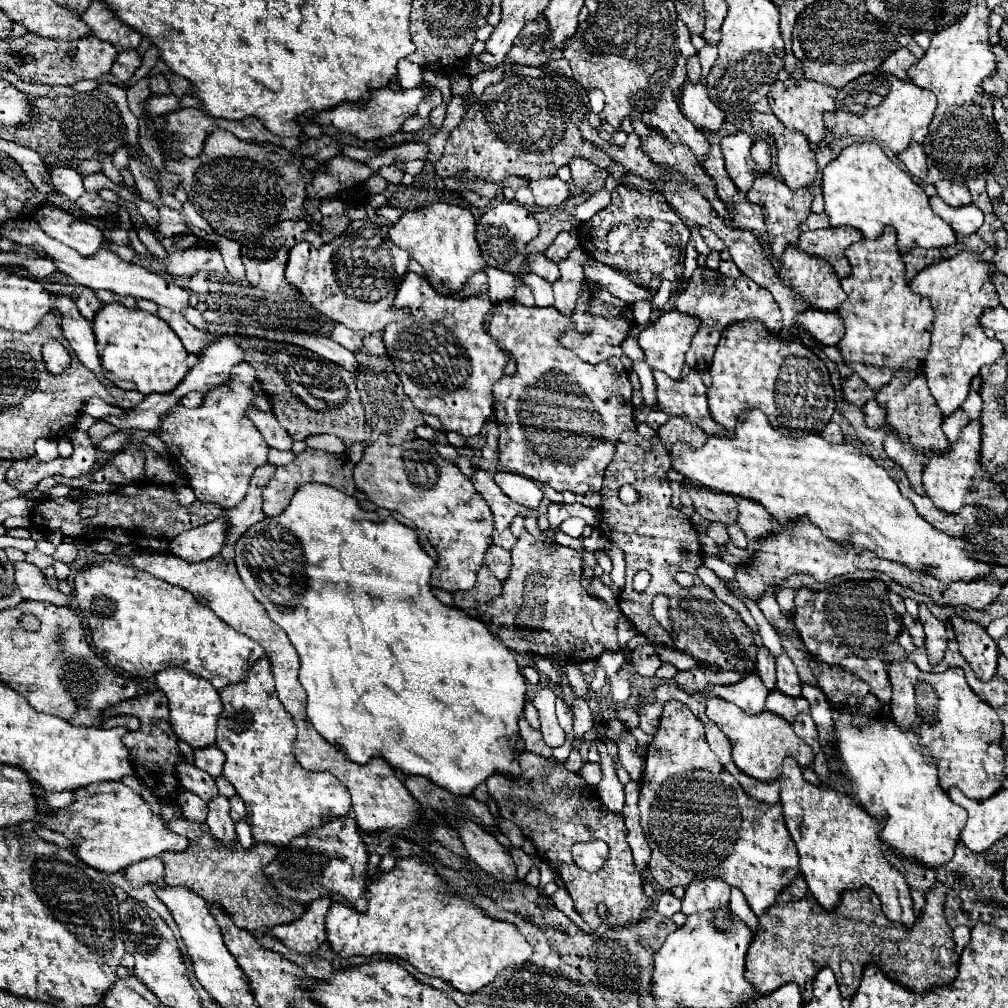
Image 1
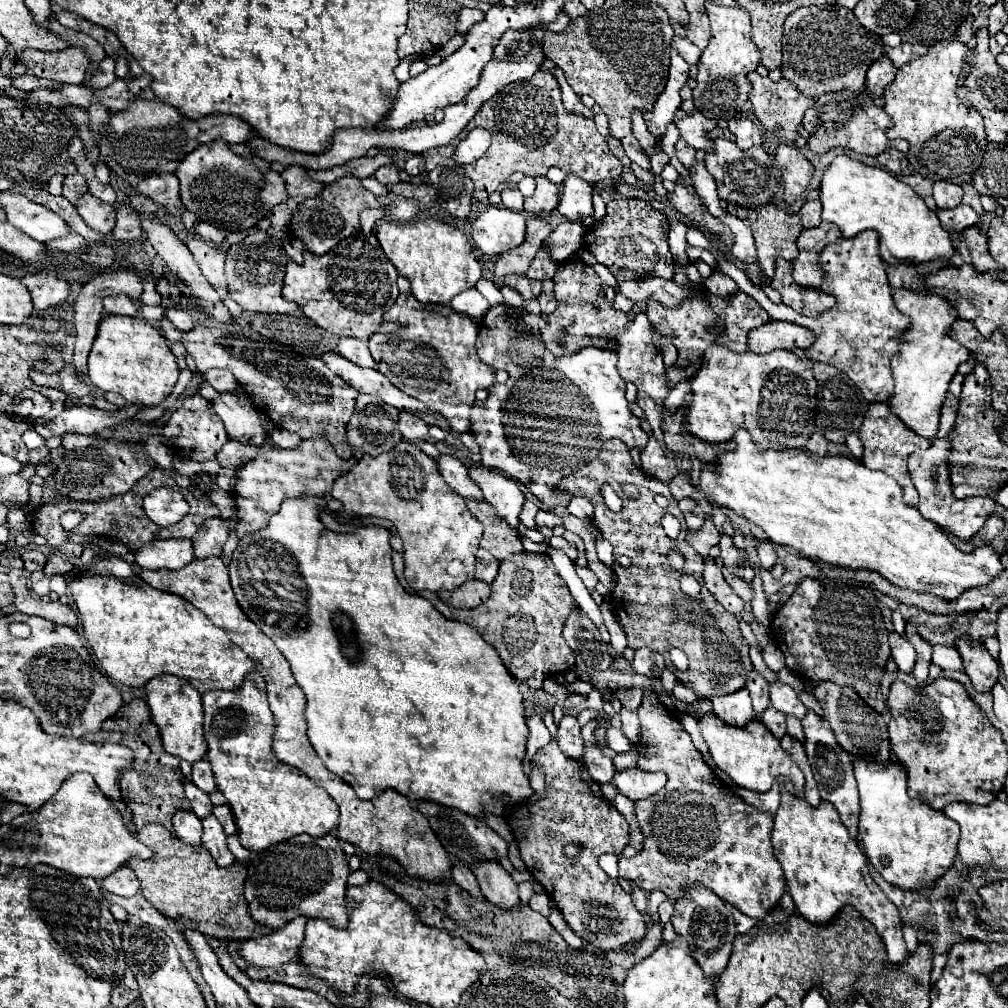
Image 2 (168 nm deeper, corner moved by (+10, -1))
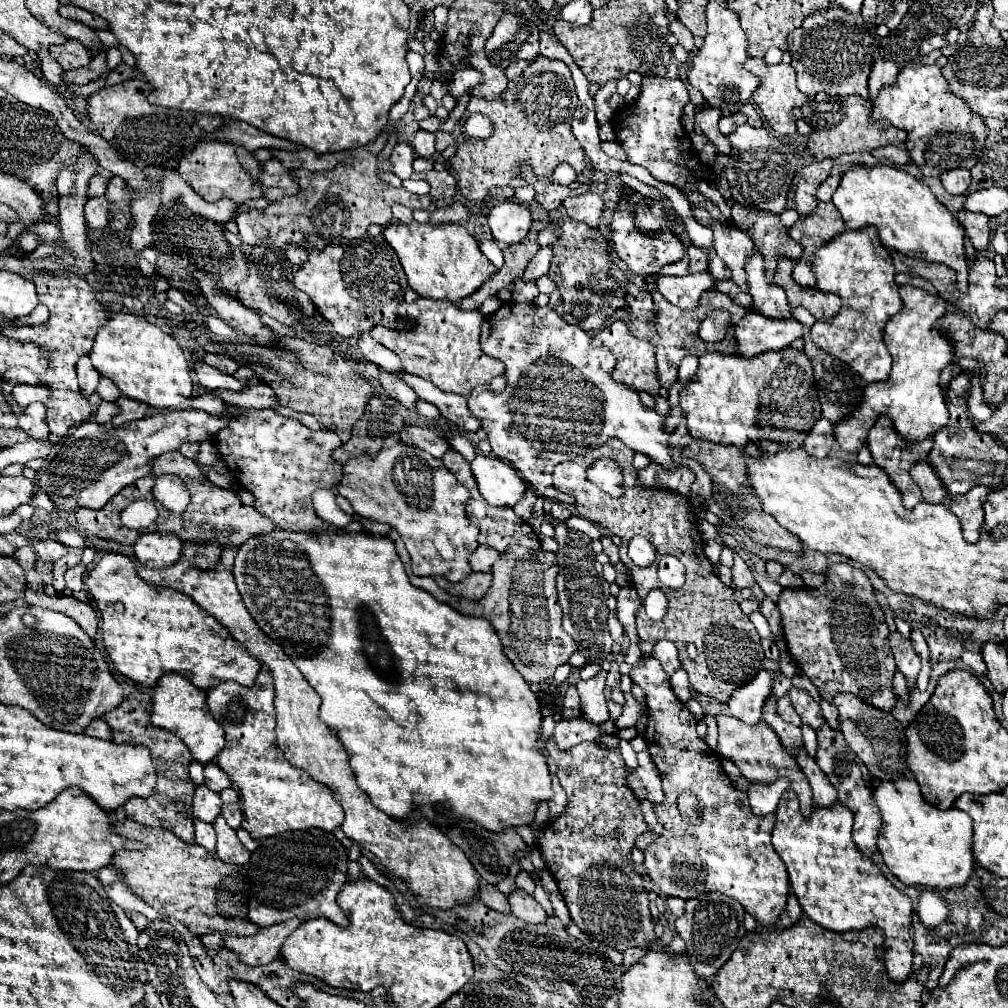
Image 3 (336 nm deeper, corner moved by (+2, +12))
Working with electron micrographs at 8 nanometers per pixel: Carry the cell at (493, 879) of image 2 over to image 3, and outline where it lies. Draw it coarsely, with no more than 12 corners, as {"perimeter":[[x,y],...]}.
{"perimeter":[[519,889],[509,897],[513,915],[525,923],[545,923],[547,913]]}

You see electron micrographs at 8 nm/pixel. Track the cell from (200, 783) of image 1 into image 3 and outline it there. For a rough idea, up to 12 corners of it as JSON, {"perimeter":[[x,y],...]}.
{"perimeter":[[205,785],[193,797],[193,817],[213,825],[221,799]]}

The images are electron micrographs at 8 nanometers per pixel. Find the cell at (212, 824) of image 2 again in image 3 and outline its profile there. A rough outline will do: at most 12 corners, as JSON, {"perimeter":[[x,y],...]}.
{"perimeter":[[221,815],[217,833],[217,857],[231,865],[245,865],[251,853]]}

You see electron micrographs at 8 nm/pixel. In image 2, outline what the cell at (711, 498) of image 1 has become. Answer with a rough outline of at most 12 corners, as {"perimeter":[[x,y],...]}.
{"perimeter":[[721,534],[719,548],[727,568],[741,564],[741,554],[729,534]]}

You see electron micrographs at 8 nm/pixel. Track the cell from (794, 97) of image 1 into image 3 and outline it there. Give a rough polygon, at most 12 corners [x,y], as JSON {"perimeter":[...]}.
{"perimeter":[[749,57],[759,77],[753,103],[781,135],[797,131],[793,109],[809,101],[791,65]]}

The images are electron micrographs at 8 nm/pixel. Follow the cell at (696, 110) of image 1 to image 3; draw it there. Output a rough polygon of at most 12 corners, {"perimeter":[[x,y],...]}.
{"perimeter":[[701,107],[695,123],[721,155],[731,153],[731,143],[717,127],[721,111]]}

